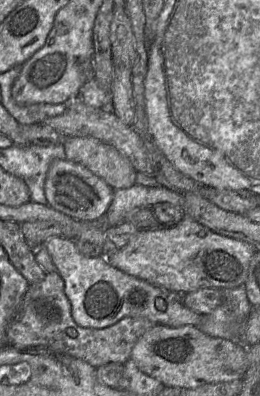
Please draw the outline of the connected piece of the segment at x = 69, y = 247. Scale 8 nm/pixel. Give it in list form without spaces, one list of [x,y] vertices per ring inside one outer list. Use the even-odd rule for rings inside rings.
[[[54,236],[44,241],[42,245],[47,249],[56,266],[56,271],[64,280],[64,291],[71,303],[72,317],[81,327],[102,329],[115,324],[124,317],[145,317],[154,324],[169,327],[199,326],[204,318],[204,315],[186,307],[181,299],[175,296],[178,293],[170,293],[165,288],[124,273],[111,266],[105,257],[91,258],[84,256],[70,239]]]

